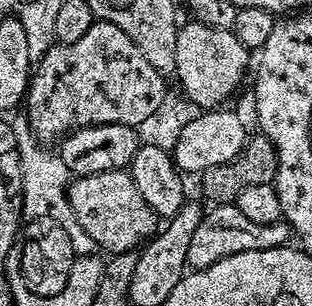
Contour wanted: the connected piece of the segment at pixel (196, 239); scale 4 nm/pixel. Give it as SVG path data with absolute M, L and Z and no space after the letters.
M214 204L205 211L200 224L196 227L196 232L192 235L186 265L190 270L203 270L216 264L216 260L224 260L224 256L236 256L236 252L256 252L285 246L291 241L290 238L292 238L292 227L285 220L272 224L255 224L253 220L248 220L248 216L244 216L244 212L240 212L236 204Z

